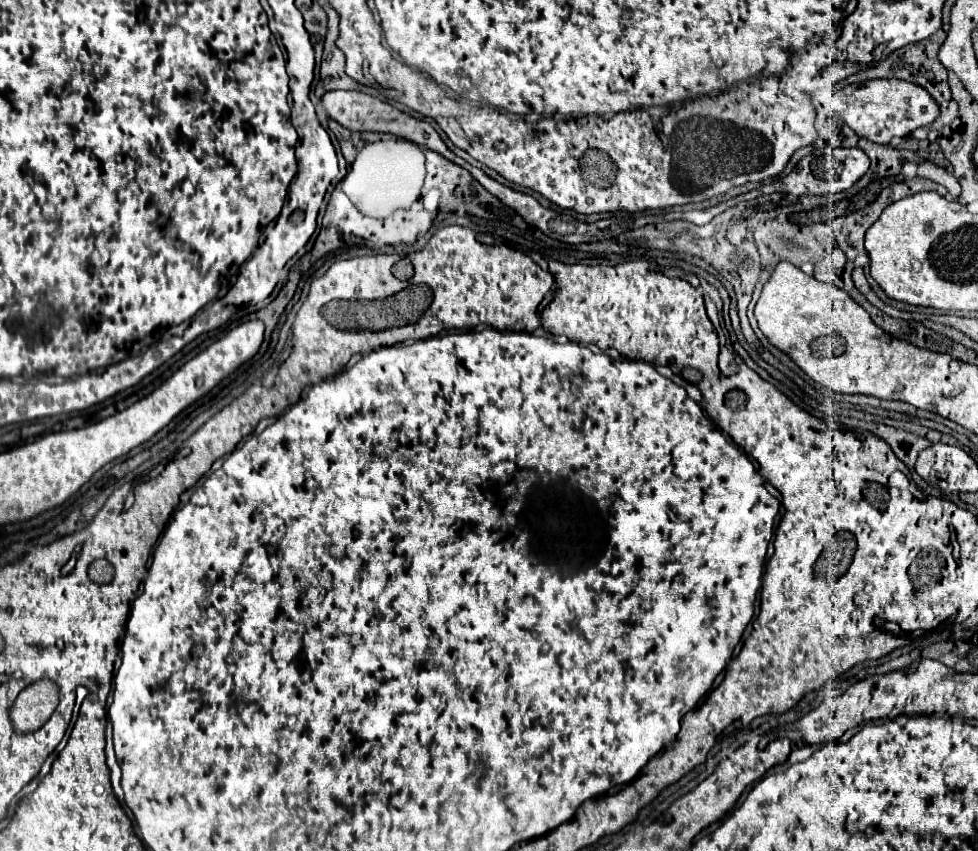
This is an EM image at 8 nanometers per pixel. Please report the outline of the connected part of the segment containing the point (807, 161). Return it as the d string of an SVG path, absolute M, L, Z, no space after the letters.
M854 147L854 149L820 149L814 151L810 155L806 155L790 175L786 175L784 179L776 183L772 183L772 191L782 191L782 193L790 193L790 195L826 195L826 193L840 193L850 189L870 167L870 159L868 155Z

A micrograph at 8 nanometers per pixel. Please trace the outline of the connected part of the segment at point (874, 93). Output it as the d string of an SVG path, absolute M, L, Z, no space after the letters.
M872 79L866 83L846 85L834 93L818 91L812 95L812 101L820 113L840 115L860 137L874 143L890 143L892 137L906 137L914 129L930 125L940 115L940 107L926 89L900 79Z

